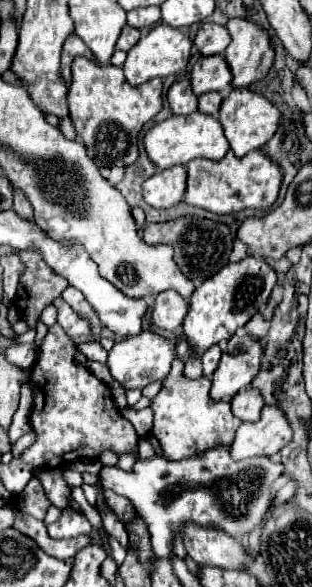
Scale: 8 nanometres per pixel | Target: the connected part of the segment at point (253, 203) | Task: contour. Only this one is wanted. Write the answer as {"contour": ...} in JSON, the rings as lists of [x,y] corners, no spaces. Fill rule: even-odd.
{"contour":[[[232,150],[222,158],[222,162],[212,162],[212,160],[192,160],[188,166],[188,184],[186,184],[186,194],[184,202],[214,214],[232,214],[240,210],[268,210],[280,190],[282,182],[282,172],[280,166],[274,164],[268,156],[264,156],[260,150],[250,152],[242,158],[236,158]]]}

